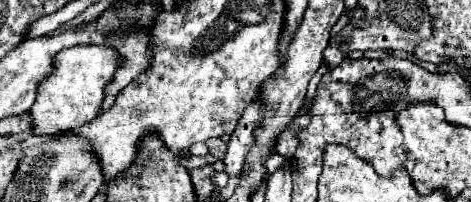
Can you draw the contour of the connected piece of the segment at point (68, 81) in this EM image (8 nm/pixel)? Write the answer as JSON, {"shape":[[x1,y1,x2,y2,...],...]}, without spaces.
{"shape":[[79,45,59,53,59,59,55,59,55,75,43,81,43,87,39,87,37,101,31,107,33,133,61,135,93,121,101,111,105,87,113,81,117,69,121,67,121,61,123,57,113,47]]}

